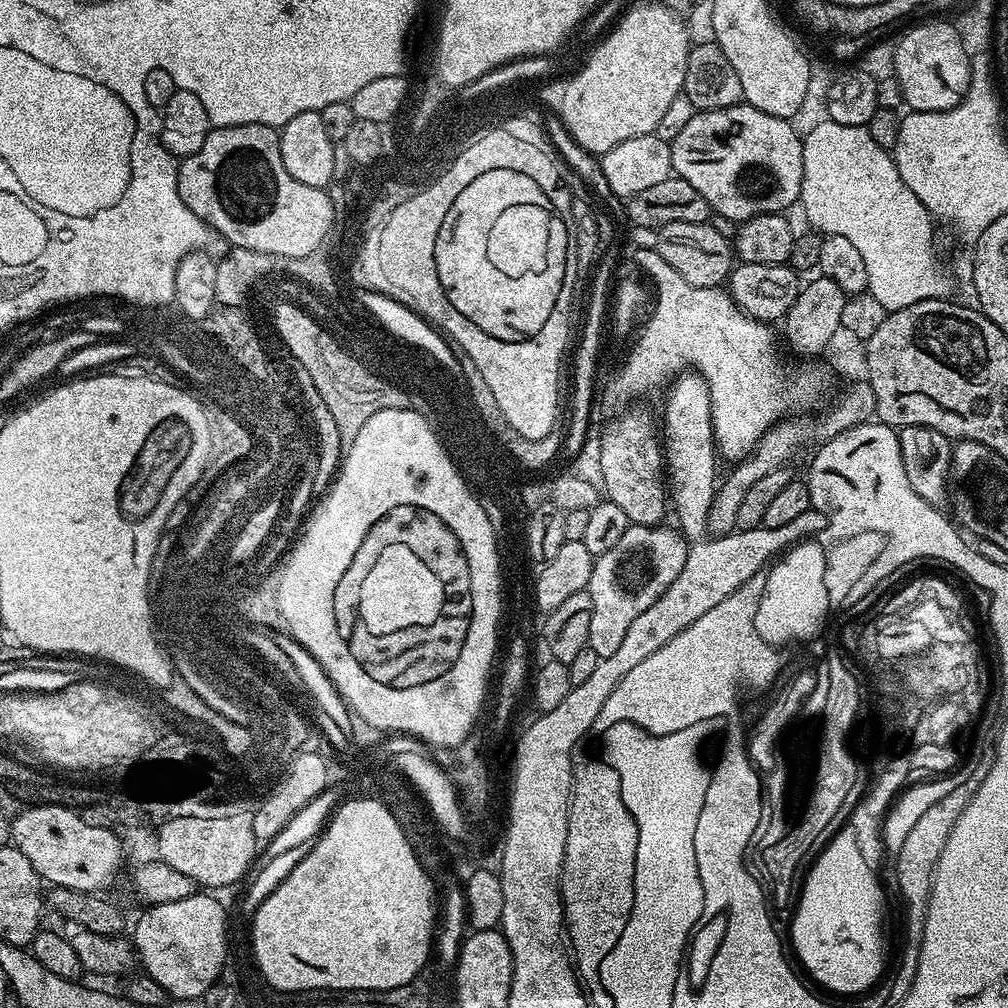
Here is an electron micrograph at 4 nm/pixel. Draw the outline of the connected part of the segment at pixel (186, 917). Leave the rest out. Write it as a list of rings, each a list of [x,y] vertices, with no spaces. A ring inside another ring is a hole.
[[[193,894],[186,898],[178,898],[174,902],[165,904],[153,904],[143,909],[144,913],[140,916],[140,921],[136,924],[136,940],[134,939],[134,952],[144,963],[143,971],[169,997],[176,1000],[196,1000],[199,1001],[212,989],[216,976],[216,968],[225,971],[228,964],[228,916],[224,913],[224,908],[215,900],[215,895],[204,894],[200,896]]]

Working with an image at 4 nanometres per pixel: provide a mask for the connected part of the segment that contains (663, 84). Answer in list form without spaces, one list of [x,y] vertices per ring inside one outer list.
[[[659,2],[629,7],[614,24],[617,32],[609,31],[573,76],[564,76],[561,80],[549,79],[543,85],[539,103],[544,103],[547,111],[559,118],[578,146],[597,158],[614,150],[618,142],[626,142],[626,138],[653,135],[658,122],[662,122],[662,114],[666,114],[670,102],[681,95],[684,87],[690,39],[687,26],[680,20],[676,12]]]

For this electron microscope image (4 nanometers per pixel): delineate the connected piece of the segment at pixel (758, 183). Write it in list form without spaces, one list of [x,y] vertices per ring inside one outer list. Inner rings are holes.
[[[741,102],[722,110],[697,111],[696,115],[690,118],[690,122],[686,122],[686,126],[682,126],[680,133],[670,142],[672,145],[672,171],[679,179],[690,182],[690,186],[694,186],[694,190],[698,190],[698,194],[702,194],[702,198],[706,198],[709,209],[713,213],[725,215],[728,219],[743,222],[755,216],[765,216],[771,212],[783,213],[788,210],[784,208],[790,207],[791,204],[795,205],[799,201],[800,191],[802,190],[802,150],[804,149],[804,142],[801,133],[799,131],[796,133],[791,128],[792,126],[789,121],[766,114],[762,110],[750,106],[747,102]]]

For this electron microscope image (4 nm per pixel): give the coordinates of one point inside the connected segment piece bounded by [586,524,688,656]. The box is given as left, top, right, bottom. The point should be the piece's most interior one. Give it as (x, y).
(625, 580)

